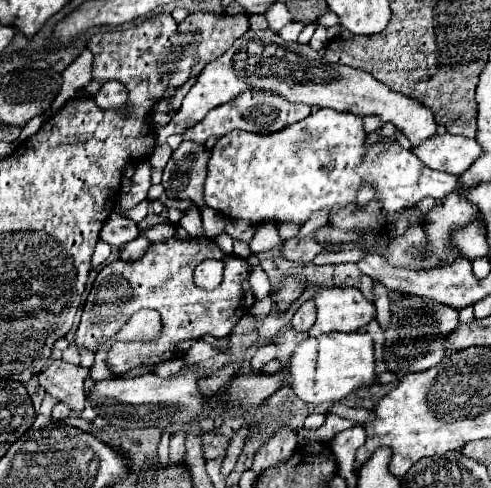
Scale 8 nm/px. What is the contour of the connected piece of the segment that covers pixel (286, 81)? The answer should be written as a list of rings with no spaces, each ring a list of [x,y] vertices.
[[[246,32],[242,38],[238,38],[232,48],[222,54],[218,60],[210,62],[204,66],[204,70],[200,72],[196,84],[190,88],[190,92],[184,96],[180,110],[176,112],[176,116],[172,118],[172,122],[162,130],[158,130],[156,134],[160,136],[160,142],[164,142],[170,134],[182,134],[186,126],[192,126],[194,122],[202,120],[206,116],[208,110],[228,102],[230,98],[236,98],[240,92],[254,88],[254,90],[270,90],[280,94],[282,98],[290,100],[290,102],[304,102],[308,106],[320,106],[320,108],[332,108],[338,112],[352,112],[352,114],[360,114],[360,116],[368,116],[368,114],[380,114],[382,122],[392,122],[398,130],[402,130],[410,142],[414,142],[414,146],[418,146],[418,142],[424,142],[424,138],[434,138],[436,134],[436,122],[434,116],[430,114],[428,108],[424,108],[422,104],[410,100],[408,96],[390,90],[386,84],[378,82],[372,74],[368,74],[366,70],[360,68],[350,68],[350,66],[342,66],[342,64],[330,64],[324,60],[324,56],[320,52],[316,52],[310,44],[298,44],[298,42],[286,42],[282,40],[276,32]]]

